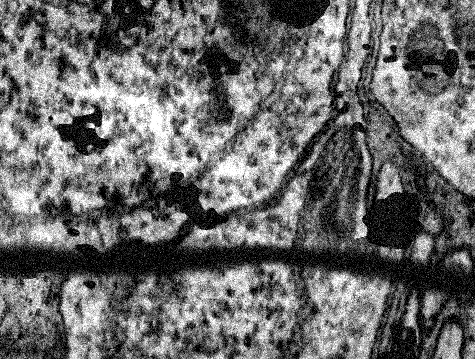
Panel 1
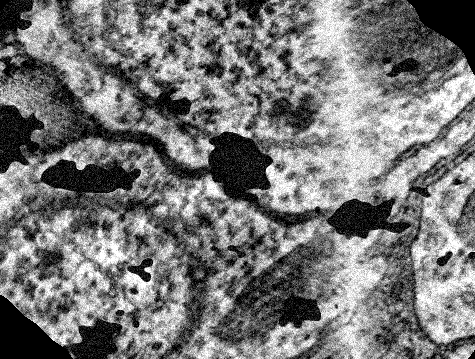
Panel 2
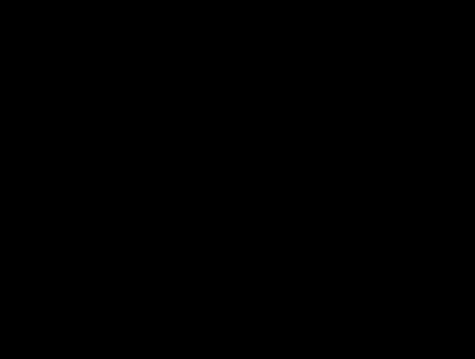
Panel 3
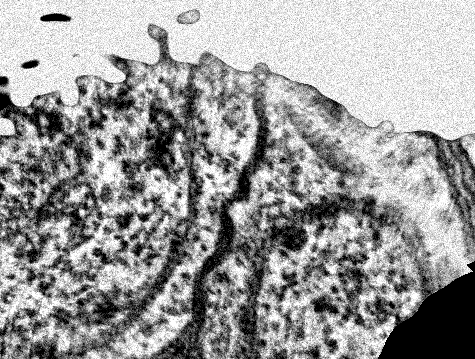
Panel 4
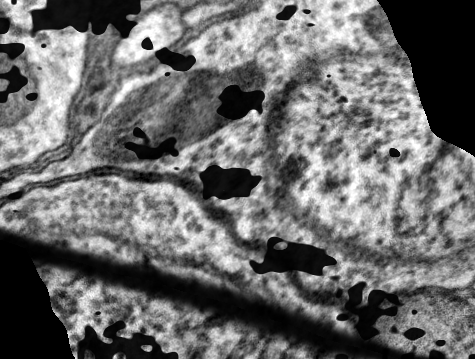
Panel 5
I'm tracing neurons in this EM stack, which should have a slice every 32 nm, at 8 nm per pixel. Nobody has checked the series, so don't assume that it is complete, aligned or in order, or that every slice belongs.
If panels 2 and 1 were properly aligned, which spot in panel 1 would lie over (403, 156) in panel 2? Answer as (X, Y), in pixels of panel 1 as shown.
(333, 86)

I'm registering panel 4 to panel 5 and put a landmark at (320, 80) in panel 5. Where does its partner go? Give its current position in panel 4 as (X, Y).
(380, 230)

